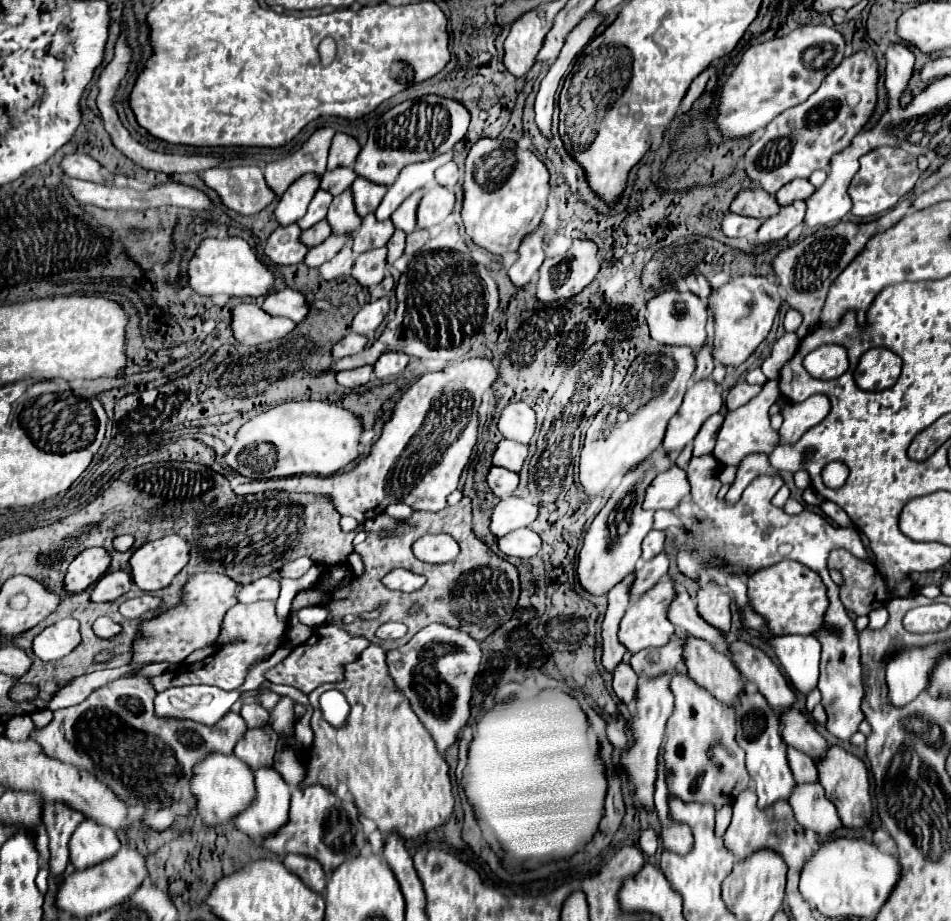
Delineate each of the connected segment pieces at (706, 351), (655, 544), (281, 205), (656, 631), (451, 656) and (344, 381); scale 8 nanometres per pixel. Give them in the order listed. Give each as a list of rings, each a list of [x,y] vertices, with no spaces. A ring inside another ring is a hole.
[[[707,341],[705,347],[701,347],[701,351],[697,353],[695,381],[697,381],[697,379],[707,379],[707,377],[711,377],[713,367],[715,367],[715,361],[713,361],[713,355],[711,355],[711,343]]]
[[[649,531],[649,535],[643,539],[643,561],[653,559],[655,555],[659,555],[663,551],[665,545],[665,533],[663,531]]]
[[[303,175],[297,183],[293,183],[281,197],[275,207],[275,221],[281,227],[287,227],[291,223],[297,223],[301,215],[305,215],[309,201],[319,189],[319,179],[313,179],[313,175]]]
[[[659,581],[649,591],[645,591],[641,597],[631,601],[631,605],[627,607],[621,619],[621,627],[619,627],[619,639],[631,653],[637,653],[645,647],[661,647],[671,639],[675,627],[667,619],[667,607],[675,599],[675,595],[677,595],[677,583]]]
[[[433,623],[425,629],[421,629],[419,633],[415,633],[411,637],[409,643],[405,643],[399,649],[391,649],[387,651],[387,667],[389,667],[389,675],[397,687],[399,693],[403,693],[415,715],[421,719],[421,723],[425,725],[425,729],[431,733],[439,753],[445,753],[447,747],[451,747],[457,741],[457,735],[461,731],[461,727],[465,727],[469,715],[471,715],[471,695],[473,695],[473,679],[479,671],[479,663],[481,663],[481,645],[479,641],[475,641],[471,635],[447,627],[443,623]]]
[[[363,365],[363,367],[351,369],[351,371],[339,371],[337,373],[337,383],[343,385],[343,387],[349,387],[349,389],[361,387],[361,385],[369,383],[371,373],[373,373],[373,367],[371,365]]]

